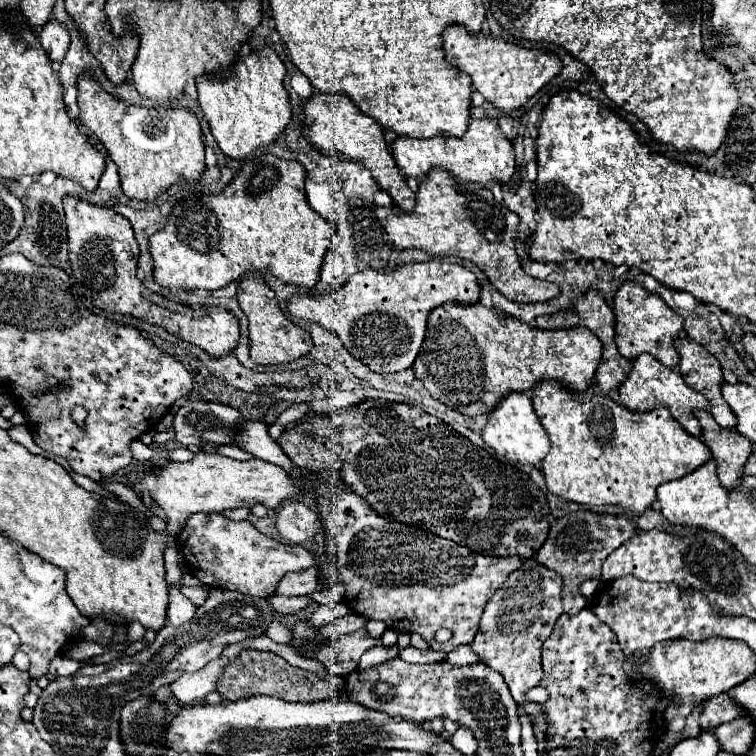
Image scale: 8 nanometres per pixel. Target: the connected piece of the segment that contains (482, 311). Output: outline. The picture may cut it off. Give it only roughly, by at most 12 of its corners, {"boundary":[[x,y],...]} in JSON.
{"boundary":[[442,303],[412,365],[470,417],[558,379],[582,393],[602,343]]}

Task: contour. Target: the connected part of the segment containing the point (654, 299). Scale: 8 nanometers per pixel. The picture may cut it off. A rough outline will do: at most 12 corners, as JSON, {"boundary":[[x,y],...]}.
{"boundary":[[638,281],[616,291],[622,357],[678,365],[682,317]]}

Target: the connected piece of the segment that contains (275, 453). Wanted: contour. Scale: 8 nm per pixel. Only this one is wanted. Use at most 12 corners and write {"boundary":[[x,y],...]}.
{"boundary":[[266,423],[240,427],[240,449],[256,459],[300,475],[280,445],[270,439]]}

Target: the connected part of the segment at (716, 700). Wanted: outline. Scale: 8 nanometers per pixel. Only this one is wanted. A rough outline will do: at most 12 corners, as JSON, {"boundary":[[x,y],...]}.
{"boundary":[[726,693],[702,703],[700,727],[712,731],[746,715]]}

